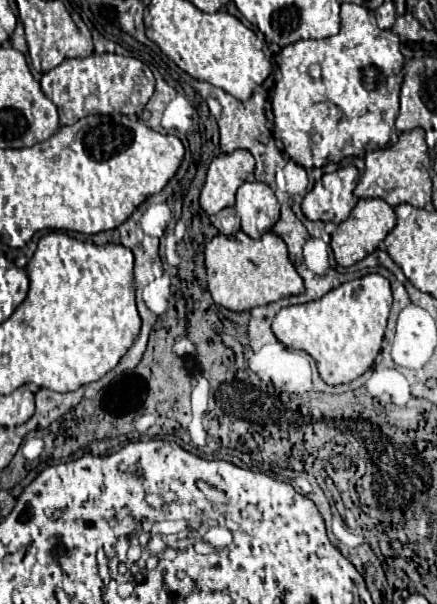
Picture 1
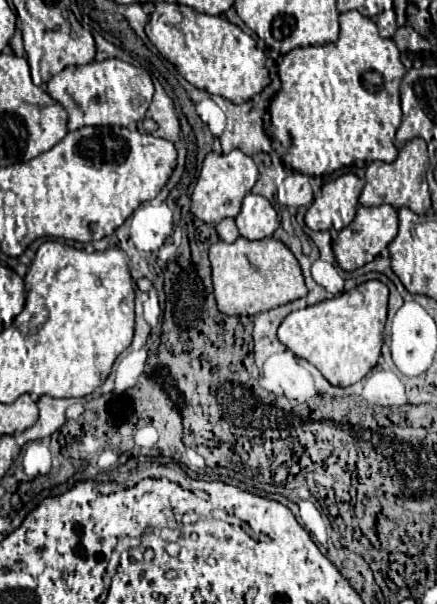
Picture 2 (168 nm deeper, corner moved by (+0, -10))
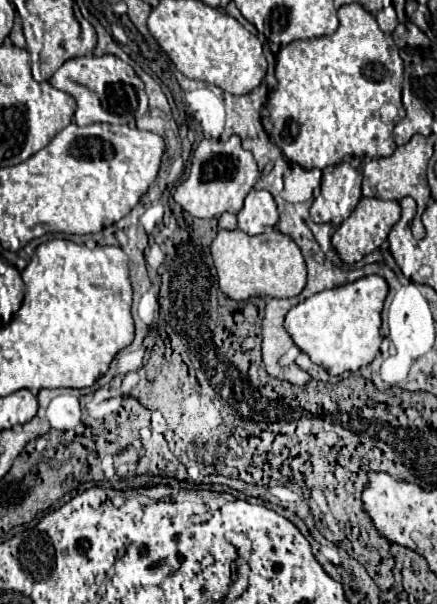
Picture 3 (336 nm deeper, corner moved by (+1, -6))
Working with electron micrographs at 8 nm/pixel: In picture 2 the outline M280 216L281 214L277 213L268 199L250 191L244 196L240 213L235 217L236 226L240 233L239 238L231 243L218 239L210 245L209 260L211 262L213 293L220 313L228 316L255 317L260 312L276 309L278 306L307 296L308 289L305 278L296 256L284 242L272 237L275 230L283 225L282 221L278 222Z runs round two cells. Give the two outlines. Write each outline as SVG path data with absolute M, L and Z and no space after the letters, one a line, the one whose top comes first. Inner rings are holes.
M250 191L244 196L235 222L240 236L255 241L272 237L275 230L283 225L282 221L278 222L280 216L268 199Z
M239 236L235 242L227 243L218 239L210 245L211 279L218 311L228 316L252 316L276 309L278 306L307 296L308 289L300 263L284 242L273 237L250 241Z

